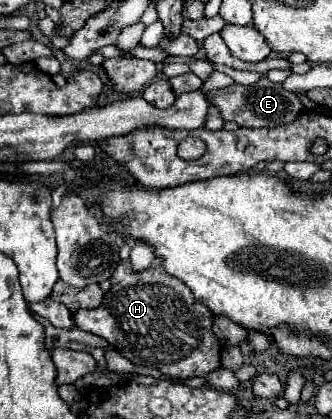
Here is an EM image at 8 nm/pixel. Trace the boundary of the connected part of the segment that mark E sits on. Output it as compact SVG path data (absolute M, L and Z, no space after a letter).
M262 76L256 84L250 86L232 84L214 92L206 92L206 98L208 102L214 100L224 120L234 120L242 128L276 128L280 124L292 124L304 110L304 104L294 92L284 90L282 84L270 82L266 76Z

